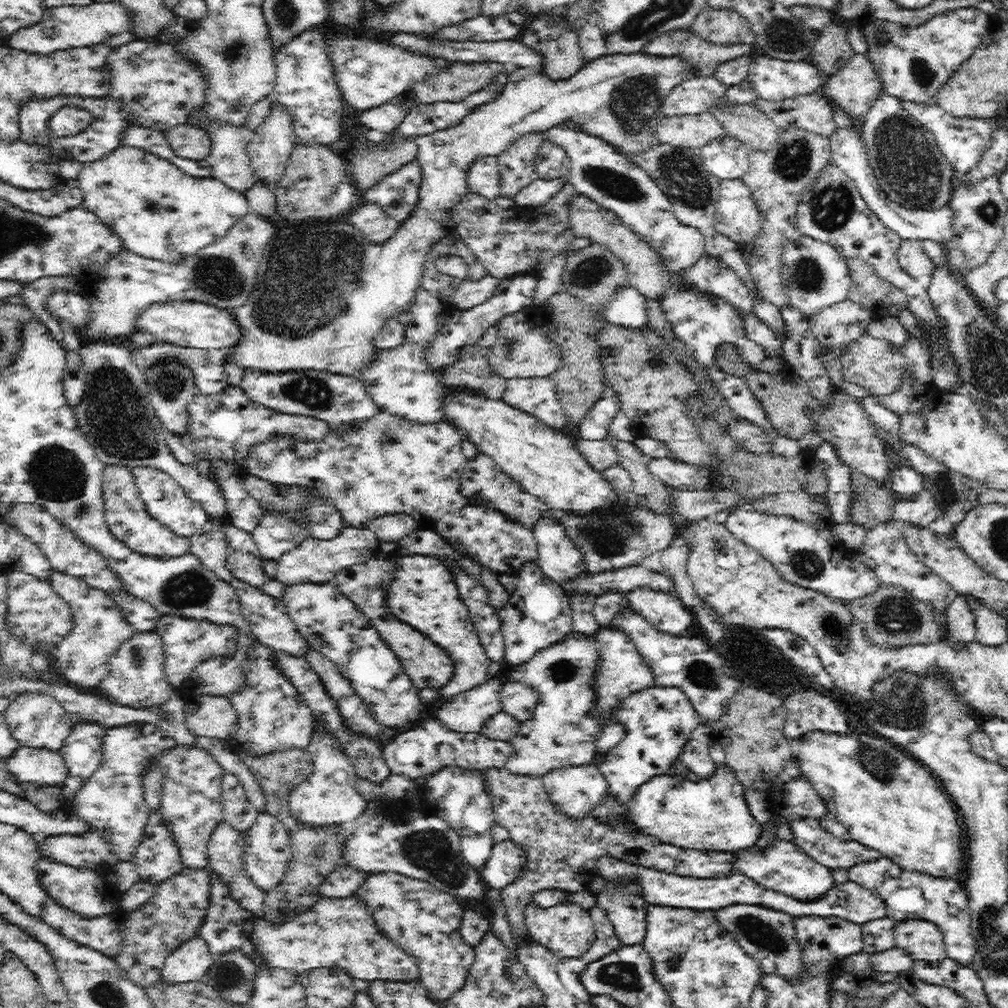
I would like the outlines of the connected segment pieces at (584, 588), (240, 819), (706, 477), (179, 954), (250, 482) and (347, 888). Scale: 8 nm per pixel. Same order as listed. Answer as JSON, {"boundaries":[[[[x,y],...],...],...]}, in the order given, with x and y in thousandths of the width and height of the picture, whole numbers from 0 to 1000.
{"boundaries":[[[[637,561],[591,568],[575,567],[573,571],[558,575],[555,580],[563,593],[573,590],[591,593],[603,588],[621,591],[636,583],[670,589],[668,569],[644,565]]],[[[223,768],[218,775],[221,778],[221,814],[242,830],[252,819],[258,805],[245,794],[235,770]]],[[[644,452],[642,462],[650,473],[664,482],[671,484],[702,484],[704,482],[704,470],[692,468],[687,462],[668,455],[666,452],[650,454]]],[[[199,929],[183,934],[166,948],[160,962],[161,974],[173,977],[179,974],[199,973],[212,956],[212,950],[207,937]]],[[[248,469],[241,473],[240,481],[242,481],[242,487],[256,496],[264,509],[281,515],[290,515],[294,520],[300,521],[305,530],[312,534],[327,536],[342,522],[339,508],[335,507],[331,498],[321,495],[321,492],[310,483],[276,480]]],[[[335,859],[325,870],[317,877],[316,888],[321,891],[342,892],[351,890],[353,883],[356,883],[360,875],[361,867]]]]}

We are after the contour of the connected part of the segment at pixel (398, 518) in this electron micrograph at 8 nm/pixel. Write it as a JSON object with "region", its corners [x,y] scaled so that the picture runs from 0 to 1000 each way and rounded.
{"region":[[[389,510],[371,514],[363,521],[379,538],[391,538],[418,522],[415,516],[405,510]]]}

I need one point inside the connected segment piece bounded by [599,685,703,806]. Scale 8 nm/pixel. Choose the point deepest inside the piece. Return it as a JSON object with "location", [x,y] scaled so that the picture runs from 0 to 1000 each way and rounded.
{"location":[653,714]}

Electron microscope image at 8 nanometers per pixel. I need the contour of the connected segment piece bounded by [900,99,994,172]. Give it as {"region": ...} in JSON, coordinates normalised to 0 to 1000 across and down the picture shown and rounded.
{"region":[[[893,98],[893,104],[909,118],[915,126],[921,128],[927,134],[928,142],[938,159],[947,170],[960,170],[970,161],[970,155],[974,147],[978,147],[982,141],[982,129],[986,118],[963,118],[942,115],[933,104],[916,104],[905,100]]]}

